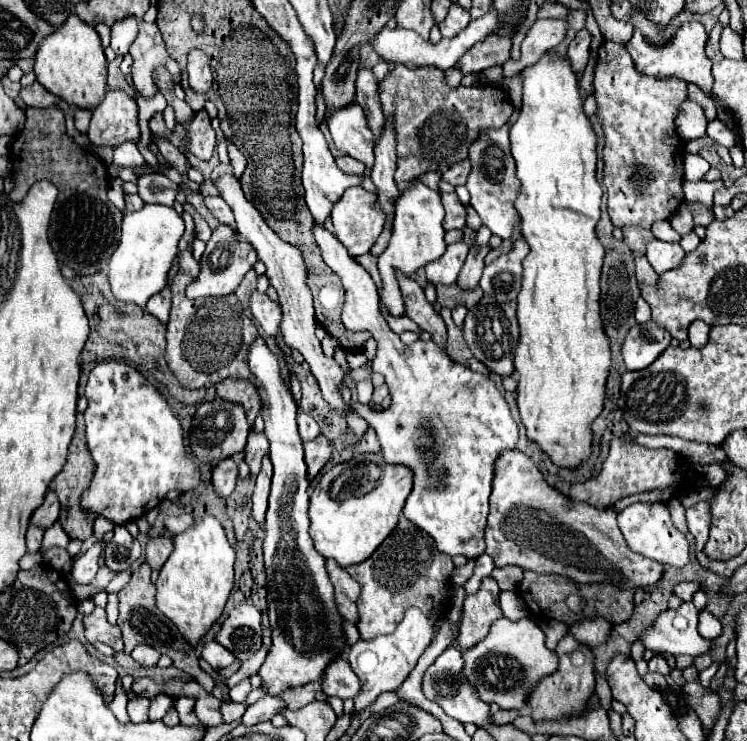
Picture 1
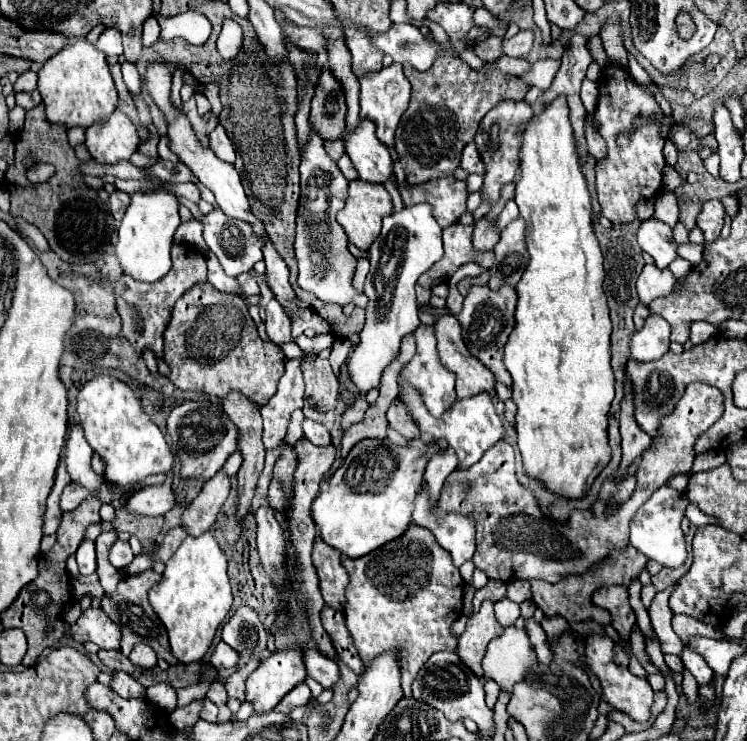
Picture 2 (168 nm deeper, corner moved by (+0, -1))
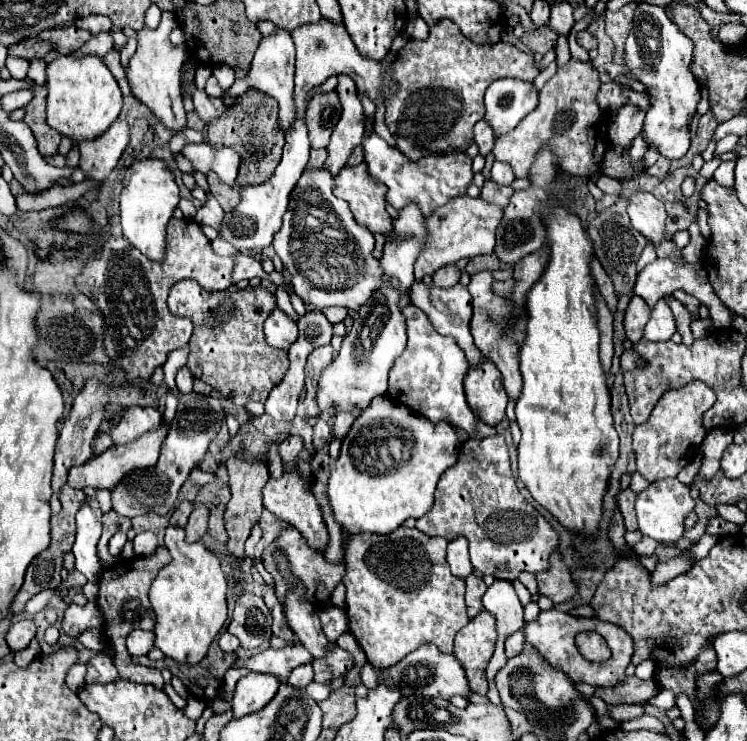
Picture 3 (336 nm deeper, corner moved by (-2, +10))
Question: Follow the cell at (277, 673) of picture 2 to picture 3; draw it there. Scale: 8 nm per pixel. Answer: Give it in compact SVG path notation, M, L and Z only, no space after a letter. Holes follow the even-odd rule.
M249 672L247 676L243 676L237 682L237 688L235 688L233 700L231 700L233 718L241 718L245 714L253 714L253 712L261 710L277 694L279 684L281 684L279 678L275 678L271 674Z

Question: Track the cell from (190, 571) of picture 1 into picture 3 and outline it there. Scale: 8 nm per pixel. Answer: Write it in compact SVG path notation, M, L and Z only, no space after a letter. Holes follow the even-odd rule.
M167 526L167 550L173 562L159 572L149 590L149 602L155 610L153 640L167 658L181 664L199 664L227 620L227 580L217 556L201 542L187 544L183 528Z

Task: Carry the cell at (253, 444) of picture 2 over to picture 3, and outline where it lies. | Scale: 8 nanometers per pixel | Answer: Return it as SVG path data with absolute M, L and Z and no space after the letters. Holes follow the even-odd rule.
M231 458L231 460L227 460L227 470L229 470L229 490L231 490L231 500L225 510L225 528L229 534L227 550L237 560L243 560L245 558L245 540L249 538L253 526L259 522L261 512L263 512L261 488L269 480L269 470L257 458L253 458L253 460Z

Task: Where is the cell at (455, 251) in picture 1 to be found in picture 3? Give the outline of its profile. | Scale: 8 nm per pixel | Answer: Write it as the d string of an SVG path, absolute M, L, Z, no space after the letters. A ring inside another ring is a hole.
M457 196L449 204L435 208L433 214L425 220L425 230L429 232L429 244L421 250L415 264L415 278L421 280L425 274L433 274L445 264L455 264L461 258L473 258L481 254L491 254L496 245L496 230L503 218L503 208L489 204L481 198Z

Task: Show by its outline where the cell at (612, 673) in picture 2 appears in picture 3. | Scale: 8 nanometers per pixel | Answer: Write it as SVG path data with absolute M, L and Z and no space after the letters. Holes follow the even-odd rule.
M547 610L547 612L541 612L535 620L531 622L525 622L523 624L523 634L525 634L525 642L531 644L533 648L539 650L539 654L549 662L553 664L553 668L561 668L565 674L571 676L573 682L585 682L585 684L591 684L591 686L617 686L617 684L623 684L627 678L625 678L625 668L629 666L631 662L631 656L633 656L633 638L627 636L627 632L615 624L609 624L609 622L601 622L601 620L595 620L595 618L573 618L569 616L567 612L561 612L561 610ZM579 632L597 632L605 638L607 646L611 648L611 658L607 662L589 662L585 660L577 646L575 646L575 636Z

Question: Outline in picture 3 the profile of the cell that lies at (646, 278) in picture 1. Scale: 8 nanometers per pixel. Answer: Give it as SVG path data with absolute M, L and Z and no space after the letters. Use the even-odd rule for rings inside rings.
M657 258L651 264L647 264L639 276L637 276L637 284L635 284L635 294L641 296L651 308L657 304L657 300L671 296L675 290L683 290L695 298L699 298L701 304L711 306L711 320L715 328L731 328L731 310L715 296L711 284L709 284L709 276L707 270L703 268L703 264L675 264L673 260L667 258Z

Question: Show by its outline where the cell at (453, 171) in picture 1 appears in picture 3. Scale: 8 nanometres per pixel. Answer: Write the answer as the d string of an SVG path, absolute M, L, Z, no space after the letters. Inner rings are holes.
M479 120L475 124L475 142L479 146L479 154L487 156L493 146L495 146L495 136L493 136L493 128L489 128L487 120Z

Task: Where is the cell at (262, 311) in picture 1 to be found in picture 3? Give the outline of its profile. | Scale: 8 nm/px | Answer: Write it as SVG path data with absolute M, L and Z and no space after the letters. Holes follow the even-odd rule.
M279 308L265 320L265 342L277 350L289 350L289 344L297 340L297 324Z

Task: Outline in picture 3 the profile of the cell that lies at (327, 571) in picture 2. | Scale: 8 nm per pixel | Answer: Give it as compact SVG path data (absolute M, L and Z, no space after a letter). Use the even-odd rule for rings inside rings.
M283 462L281 478L277 478L277 480L271 478L263 486L263 504L271 514L275 514L277 518L283 518L291 526L295 526L309 540L309 544L313 548L317 548L317 550L323 548L325 550L325 546L329 542L329 534L327 534L323 518L321 518L319 504L317 504L315 496L309 492L309 488L305 488L305 484L301 484L301 476L297 476L297 472L293 472L293 468L289 468L285 462Z

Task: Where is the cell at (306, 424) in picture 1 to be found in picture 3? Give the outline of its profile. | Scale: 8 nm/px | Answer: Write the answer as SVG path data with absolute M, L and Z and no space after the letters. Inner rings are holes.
M319 420L319 422L315 424L315 428L313 428L313 442L311 442L313 448L315 448L315 450L321 450L321 448L327 444L329 436L331 436L331 428L327 426L327 422Z

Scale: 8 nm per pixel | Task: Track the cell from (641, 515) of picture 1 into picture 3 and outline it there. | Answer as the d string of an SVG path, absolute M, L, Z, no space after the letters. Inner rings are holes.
M663 478L663 480L651 482L651 486L637 496L635 510L637 510L637 520L639 520L641 534L651 536L657 542L673 544L683 536L685 518L687 518L689 512L695 510L695 500L691 498L689 486L681 484L677 478Z

